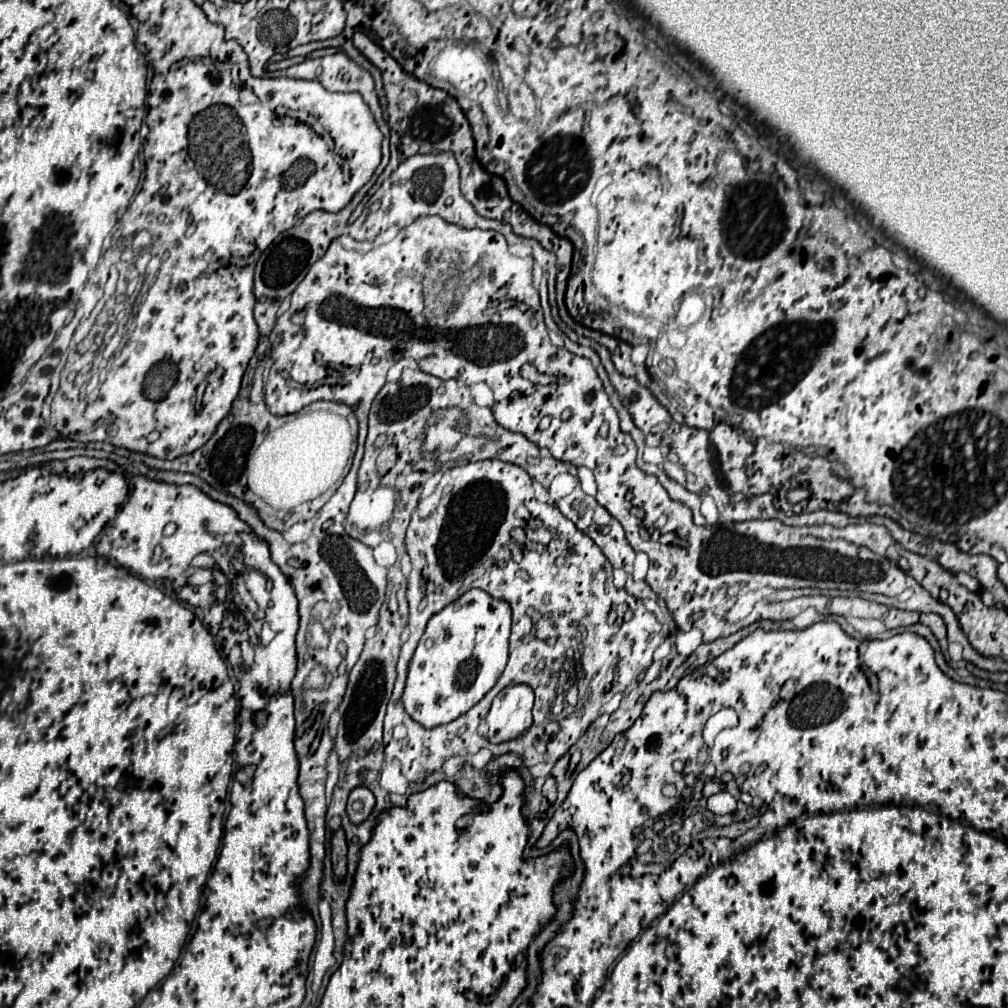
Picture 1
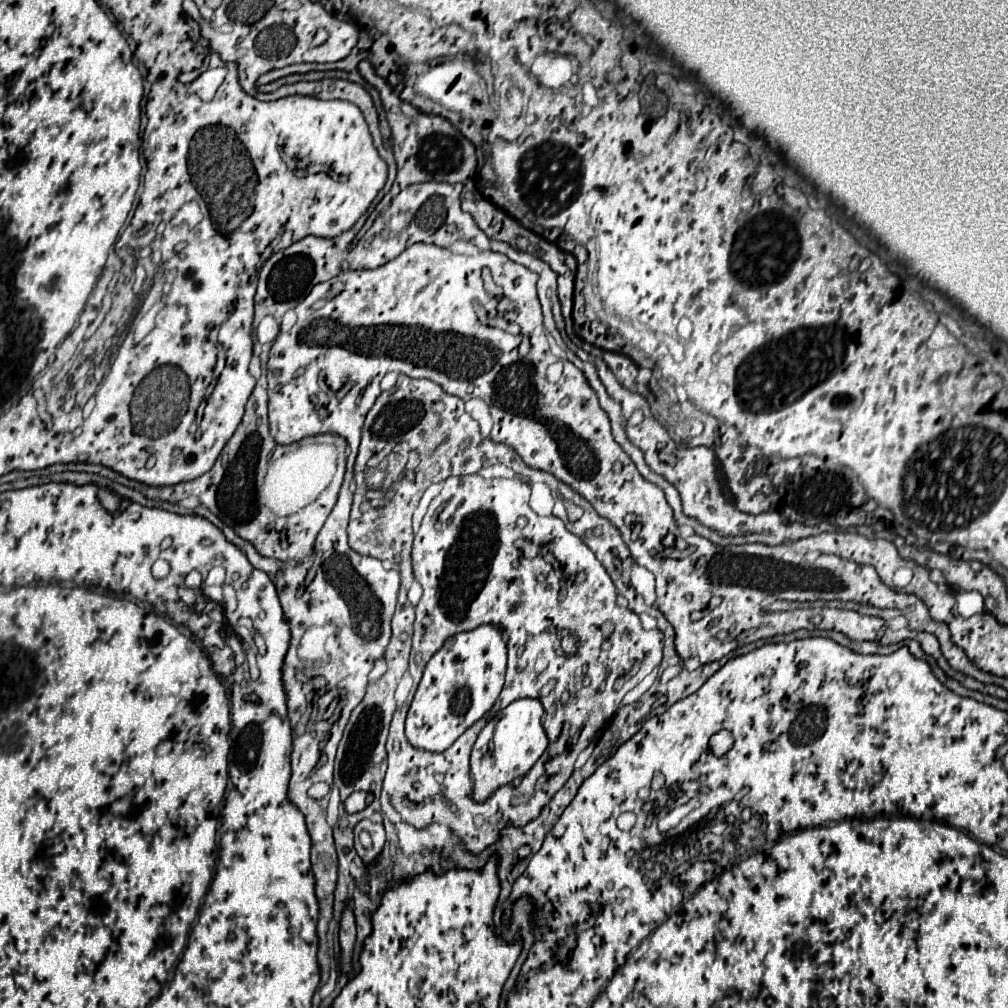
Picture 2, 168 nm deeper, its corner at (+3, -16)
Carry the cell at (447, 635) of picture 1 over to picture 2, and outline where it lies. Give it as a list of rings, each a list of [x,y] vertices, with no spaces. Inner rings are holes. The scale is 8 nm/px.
[[[481,624],[475,630],[447,638],[443,648],[429,658],[423,670],[405,720],[407,740],[427,752],[447,750],[471,724],[491,710],[503,688],[505,668],[507,644],[497,626]]]

